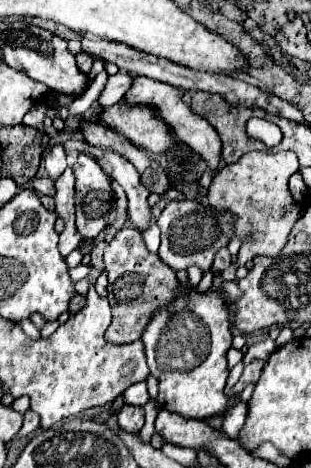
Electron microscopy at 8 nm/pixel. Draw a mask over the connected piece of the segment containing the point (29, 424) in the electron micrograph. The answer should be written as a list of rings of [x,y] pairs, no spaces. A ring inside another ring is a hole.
[[[28,410],[28,412],[24,414],[24,424],[22,424],[22,428],[20,428],[18,436],[28,436],[28,434],[32,434],[32,432],[38,428],[38,424],[40,424],[38,414],[36,414],[36,412],[32,412],[32,410]]]

